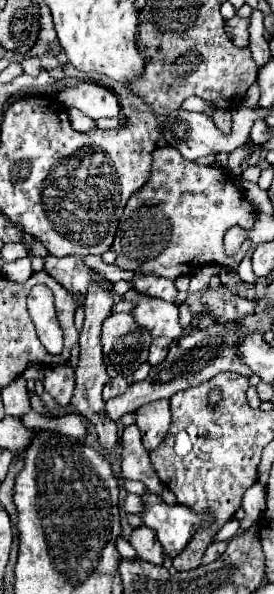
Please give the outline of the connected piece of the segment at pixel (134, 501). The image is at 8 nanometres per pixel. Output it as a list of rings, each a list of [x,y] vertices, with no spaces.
[[[130,494],[130,496],[126,496],[126,500],[124,500],[124,508],[126,508],[126,512],[128,512],[128,514],[138,515],[143,511],[144,503],[140,496]]]

